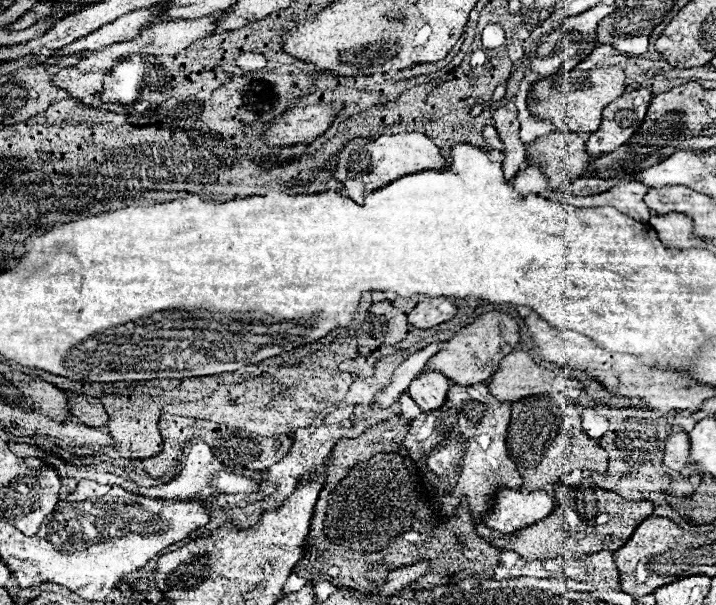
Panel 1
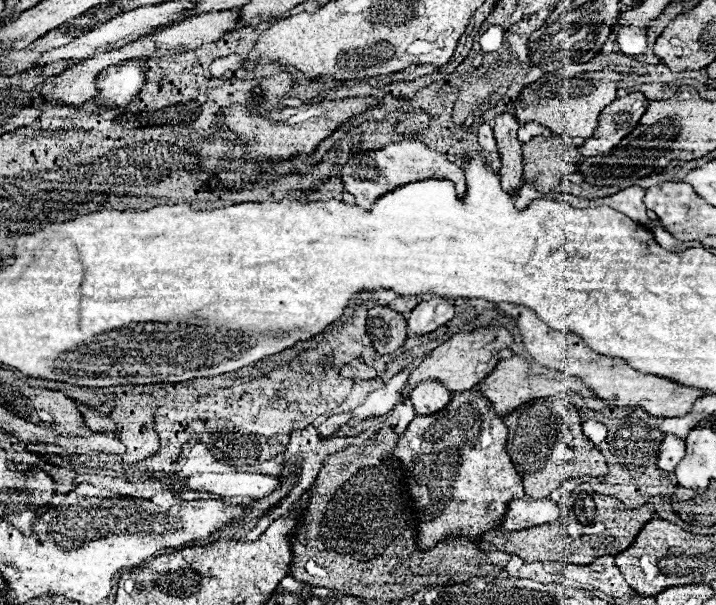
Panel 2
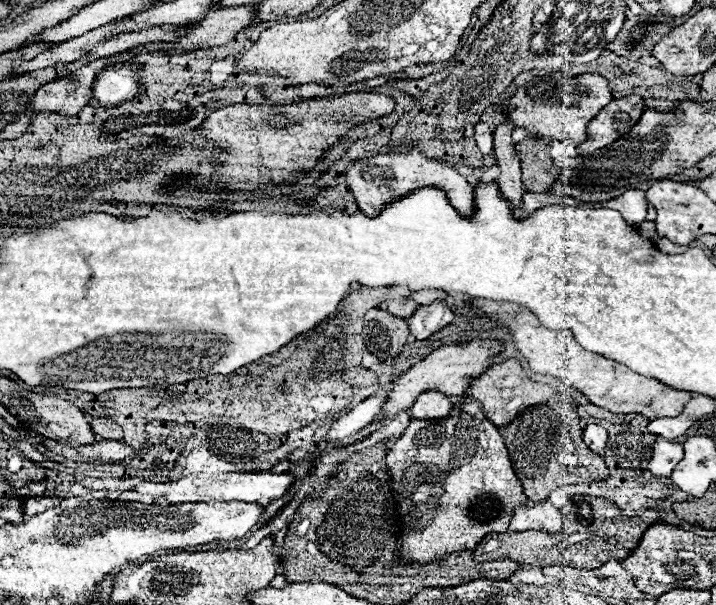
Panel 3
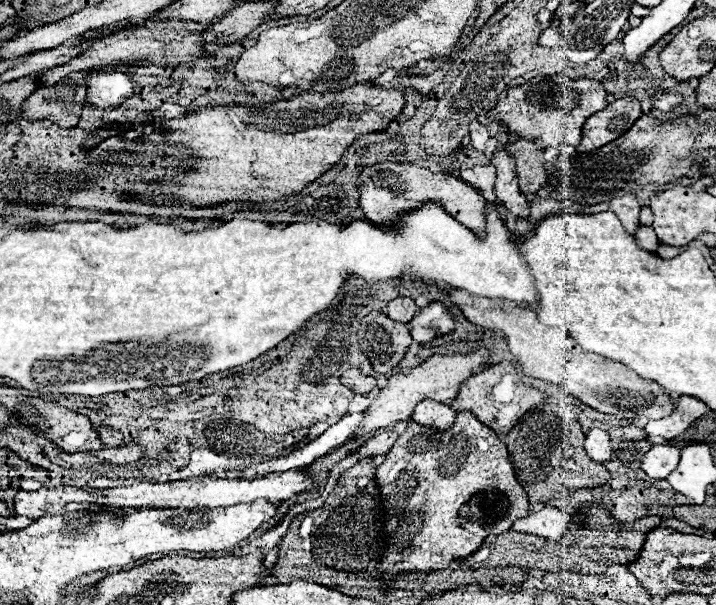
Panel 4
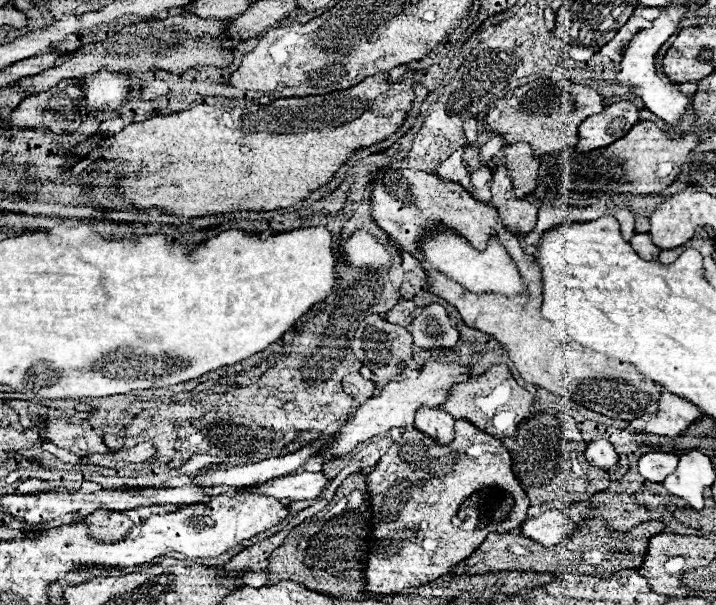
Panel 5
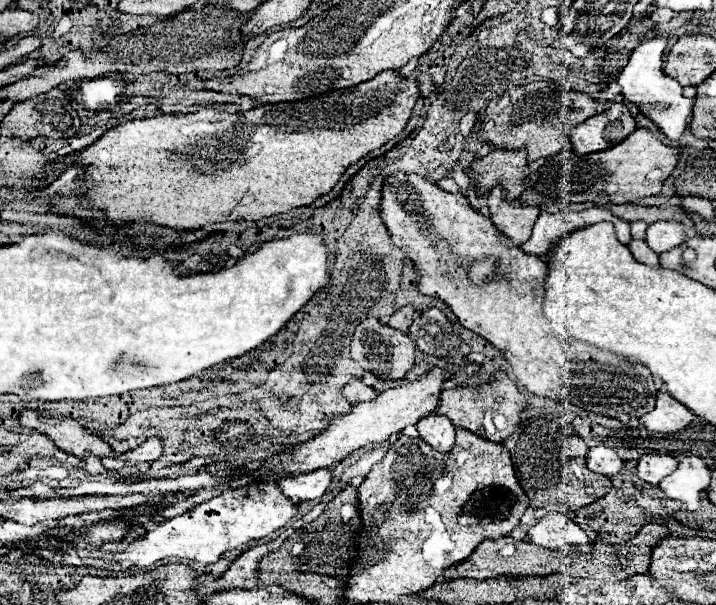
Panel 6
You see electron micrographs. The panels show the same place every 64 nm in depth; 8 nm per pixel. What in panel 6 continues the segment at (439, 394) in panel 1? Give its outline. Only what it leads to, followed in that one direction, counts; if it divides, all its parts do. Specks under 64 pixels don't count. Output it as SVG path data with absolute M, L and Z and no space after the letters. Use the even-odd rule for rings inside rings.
M424 414L418 420L418 432L420 438L424 442L428 442L430 446L434 446L434 450L442 450L442 452L450 452L454 446L454 424L450 422L450 418L440 416L440 414Z

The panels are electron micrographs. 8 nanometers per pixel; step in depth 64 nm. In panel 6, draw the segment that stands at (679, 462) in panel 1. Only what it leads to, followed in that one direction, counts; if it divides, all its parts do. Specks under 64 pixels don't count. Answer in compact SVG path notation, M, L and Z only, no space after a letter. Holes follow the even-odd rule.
M646 454L638 460L638 476L648 484L660 484L662 478L670 476L678 466L674 456L654 456Z

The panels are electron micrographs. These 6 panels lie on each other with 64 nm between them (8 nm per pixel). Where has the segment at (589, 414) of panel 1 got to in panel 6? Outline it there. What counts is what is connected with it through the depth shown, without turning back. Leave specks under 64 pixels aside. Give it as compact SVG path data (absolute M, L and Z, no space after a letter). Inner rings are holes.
M598 444L590 448L586 454L586 462L590 470L594 470L596 474L604 474L604 476L614 476L622 468L622 460L618 458L616 450L608 448L606 444Z

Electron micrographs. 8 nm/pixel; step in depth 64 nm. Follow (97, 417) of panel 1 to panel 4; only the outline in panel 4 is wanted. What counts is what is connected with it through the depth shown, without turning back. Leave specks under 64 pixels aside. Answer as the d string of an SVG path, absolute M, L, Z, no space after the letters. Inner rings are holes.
M98 426L98 435L105 446L120 446L123 444L123 434L120 430L112 430L108 426Z

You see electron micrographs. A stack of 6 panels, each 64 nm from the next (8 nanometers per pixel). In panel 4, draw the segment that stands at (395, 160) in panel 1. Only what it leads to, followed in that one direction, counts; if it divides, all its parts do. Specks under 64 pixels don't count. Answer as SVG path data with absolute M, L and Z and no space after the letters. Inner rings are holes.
M376 162L372 166L362 168L358 176L358 192L360 192L360 206L364 210L364 216L370 222L384 224L388 220L394 220L394 214L402 210L410 210L418 206L418 202L432 200L440 202L448 214L458 218L466 228L474 230L476 234L482 234L486 228L486 200L478 190L474 190L468 182L464 182L458 176L452 176L448 172L430 172L428 168L422 168L418 164L410 162Z

